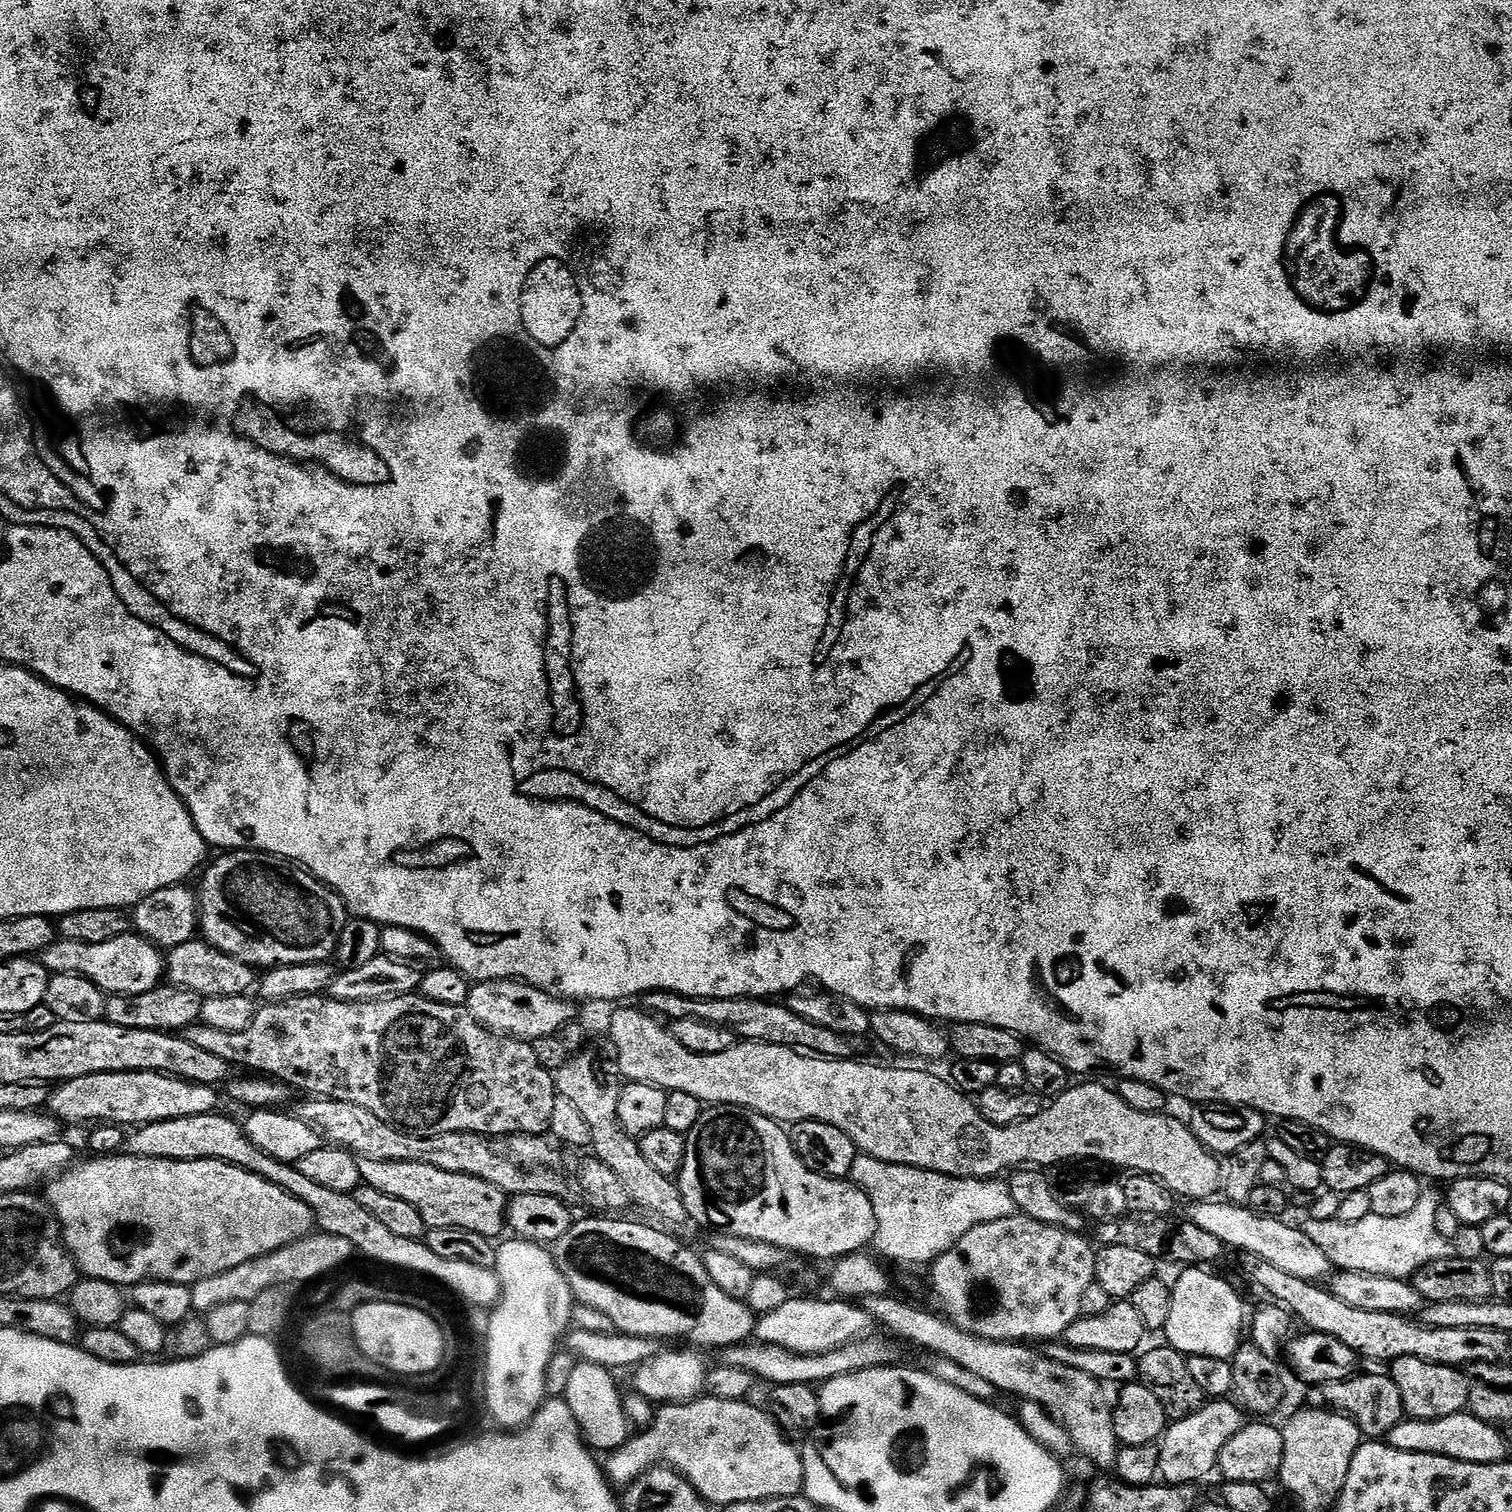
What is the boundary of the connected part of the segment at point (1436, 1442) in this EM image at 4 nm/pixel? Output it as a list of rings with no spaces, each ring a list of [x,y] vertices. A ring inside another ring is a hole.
[[[1465,1410],[1437,1420],[1406,1418],[1388,1432],[1386,1443],[1394,1450],[1410,1454],[1434,1454],[1471,1464],[1502,1464],[1509,1456],[1508,1440],[1500,1432],[1503,1431],[1497,1425],[1488,1424],[1485,1420],[1473,1416],[1471,1411]]]

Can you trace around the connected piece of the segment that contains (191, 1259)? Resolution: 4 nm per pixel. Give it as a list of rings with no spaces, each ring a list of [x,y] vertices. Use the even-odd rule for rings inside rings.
[[[117,1154],[114,1156],[105,1156],[103,1158],[89,1159],[89,1164],[79,1163],[77,1166],[70,1168],[57,1180],[53,1180],[46,1188],[46,1199],[48,1205],[51,1206],[53,1212],[56,1213],[56,1220],[60,1224],[60,1231],[64,1234],[64,1247],[68,1249],[69,1256],[76,1262],[77,1269],[89,1280],[101,1280],[102,1282],[110,1282],[111,1284],[119,1284],[121,1286],[135,1286],[144,1284],[147,1280],[161,1280],[162,1282],[178,1282],[179,1284],[187,1284],[189,1286],[197,1284],[202,1278],[210,1278],[219,1272],[230,1270],[234,1266],[242,1266],[242,1262],[253,1260],[254,1258],[262,1258],[266,1254],[270,1254],[279,1248],[285,1248],[287,1244],[293,1244],[294,1241],[300,1240],[303,1236],[311,1236],[314,1232],[314,1221],[312,1219],[312,1211],[310,1206],[306,1206],[306,1202],[298,1202],[298,1198],[294,1198],[290,1194],[286,1194],[286,1190],[282,1190],[278,1186],[274,1186],[274,1182],[266,1182],[266,1178],[262,1178],[258,1174],[250,1174],[246,1170],[242,1170],[233,1164],[226,1162],[218,1162],[217,1160],[199,1160],[198,1162],[174,1162],[173,1160],[143,1160],[141,1156],[129,1156],[127,1154]]]

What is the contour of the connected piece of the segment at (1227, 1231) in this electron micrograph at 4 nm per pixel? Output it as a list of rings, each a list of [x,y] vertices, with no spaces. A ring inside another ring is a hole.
[[[1215,1199],[1198,1200],[1191,1205],[1187,1219],[1201,1230],[1214,1234],[1218,1242],[1222,1242],[1230,1250],[1237,1253],[1249,1252],[1258,1254],[1258,1258],[1266,1258],[1270,1266],[1278,1266],[1293,1278],[1302,1278],[1313,1282],[1324,1282],[1333,1271],[1332,1263],[1322,1254],[1322,1249],[1304,1233],[1303,1227],[1291,1228],[1280,1218],[1266,1218],[1251,1212],[1247,1206],[1239,1203],[1221,1202],[1215,1204]],[[1325,1279],[1325,1280],[1324,1280]]]

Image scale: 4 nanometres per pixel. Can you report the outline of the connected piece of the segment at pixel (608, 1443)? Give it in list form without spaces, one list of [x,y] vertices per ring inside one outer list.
[[[577,1363],[563,1390],[563,1399],[567,1400],[570,1410],[580,1427],[580,1434],[589,1449],[597,1453],[611,1454],[621,1448],[630,1439],[628,1432],[628,1412],[624,1409],[624,1400],[620,1397],[620,1388],[611,1371],[602,1366]]]

